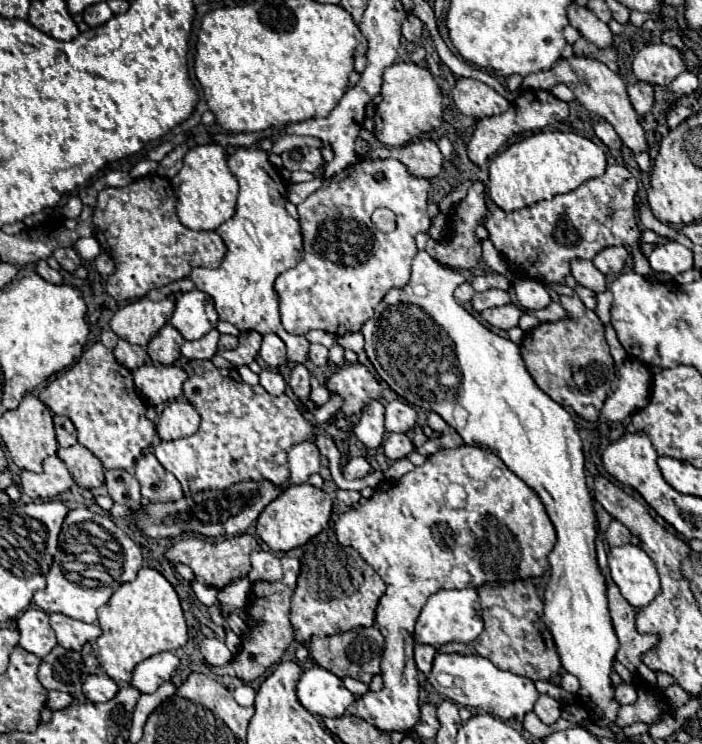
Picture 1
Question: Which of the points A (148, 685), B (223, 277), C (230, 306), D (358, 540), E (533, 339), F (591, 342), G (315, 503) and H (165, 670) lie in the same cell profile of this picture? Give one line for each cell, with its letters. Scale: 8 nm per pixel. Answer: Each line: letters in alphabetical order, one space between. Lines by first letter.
A H
B C
D
E F
G

